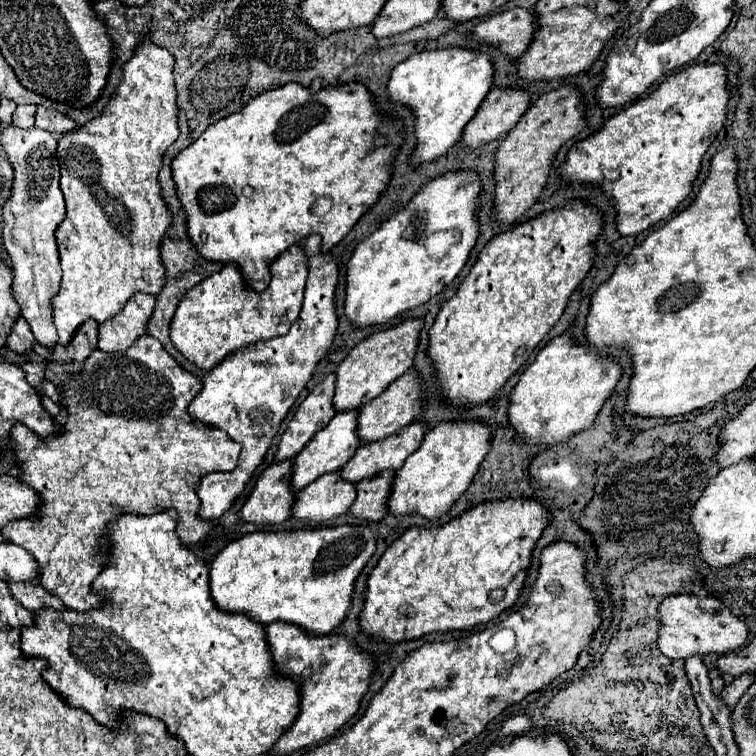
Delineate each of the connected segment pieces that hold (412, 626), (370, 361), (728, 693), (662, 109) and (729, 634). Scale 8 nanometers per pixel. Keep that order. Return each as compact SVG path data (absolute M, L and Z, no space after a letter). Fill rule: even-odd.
M498 500L498 504L478 504L478 508L470 508L470 512L464 512L462 516L438 528L408 528L384 552L384 556L368 576L366 602L360 616L362 630L372 634L374 638L396 644L432 632L468 630L476 624L500 616L518 600L528 576L532 550L548 522L550 512L540 500ZM498 586L506 590L506 596L500 600L492 600L490 592Z
M408 318L398 326L390 326L386 330L378 330L364 338L338 366L336 380L336 396L334 406L338 412L360 408L362 404L376 398L382 390L388 388L396 378L408 372L414 366L414 356L418 350L418 336L424 326L422 318Z
M754 672L740 674L740 676L736 676L736 678L734 678L734 682L732 682L732 684L728 684L728 686L722 690L720 698L722 698L730 708L734 708L734 706L736 706L736 702L740 700L740 696L748 690L748 686L750 686L752 682L754 682Z
M690 64L682 72L668 76L652 94L634 102L630 108L612 116L606 126L596 134L578 142L578 148L568 152L568 160L562 168L562 174L568 182L598 182L604 192L612 196L612 204L618 212L616 228L622 236L634 236L646 228L668 218L692 192L692 184L698 178L702 156L726 124L728 114L728 72L724 64Z
M678 594L670 596L660 604L662 628L658 636L658 648L668 658L690 658L730 654L746 644L748 626L744 620L736 618L730 608L716 596L696 596L696 594Z

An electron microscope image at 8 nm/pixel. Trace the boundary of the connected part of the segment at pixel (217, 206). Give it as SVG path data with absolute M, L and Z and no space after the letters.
M292 82L292 84L284 84L282 88L274 88L274 90L258 94L240 112L236 112L232 116L226 116L226 120L218 120L216 124L212 124L202 134L202 138L198 138L194 144L184 148L172 162L172 176L174 176L176 188L178 188L178 198L184 204L184 210L186 210L188 236L190 236L192 244L208 260L224 262L224 264L228 264L228 262L238 264L242 274L244 274L246 284L250 288L254 288L256 292L262 292L270 284L268 266L272 264L272 260L276 260L284 250L288 250L292 244L302 242L310 234L322 234L322 252L330 252L354 228L354 224L360 220L360 216L366 214L378 202L380 194L388 190L392 170L394 170L394 158L396 158L398 148L404 144L404 140L402 140L400 134L396 134L396 136L392 136L392 142L388 146L382 146L382 148L374 146L374 134L376 134L378 126L386 120L388 118L380 116L374 94L368 92L368 88L364 88L364 84L360 84L360 82L348 82L348 84L342 84L342 86L340 84L338 86L326 86L318 92L310 92L308 88Z

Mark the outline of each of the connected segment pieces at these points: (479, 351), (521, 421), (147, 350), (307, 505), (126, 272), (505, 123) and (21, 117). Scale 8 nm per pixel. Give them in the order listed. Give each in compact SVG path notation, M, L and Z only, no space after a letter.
M576 198L566 206L558 206L530 218L528 222L508 228L482 248L470 274L462 280L456 294L442 304L434 326L430 328L428 356L438 370L446 402L452 406L486 402L528 360L538 342L562 316L570 294L590 272L596 258L594 242L600 236L602 222L600 210Z
M570 332L556 336L538 352L536 360L522 372L520 382L512 390L508 416L518 432L518 440L556 446L572 434L590 428L622 374L624 368L614 358L578 346Z
M142 336L134 346L130 346L126 352L120 352L120 354L108 354L108 352L102 352L102 350L94 350L92 356L86 360L84 368L72 376L72 380L66 382L66 392L62 392L62 402L66 406L66 412L68 412L68 422L66 422L66 428L62 428L56 436L50 436L46 440L38 440L38 436L30 430L26 430L26 426L22 424L16 424L12 428L12 438L14 442L18 444L18 462L20 462L20 468L22 468L22 476L20 480L24 484L28 484L30 488L34 488L40 498L42 498L42 508L40 508L40 520L14 520L10 522L8 526L2 528L2 534L26 548L40 564L40 576L38 576L38 582L52 594L52 596L58 596L68 608L72 610L90 610L90 608L96 608L98 604L102 604L102 596L98 596L92 588L92 582L94 582L94 576L98 576L98 572L102 572L102 560L98 560L98 544L106 544L106 528L110 524L110 520L114 520L118 514L154 514L154 512L164 512L164 510L176 510L180 514L180 524L178 524L178 532L182 536L182 544L186 546L192 546L192 544L198 544L202 540L206 540L206 536L214 530L214 520L204 520L198 516L198 510L200 510L200 498L196 494L198 490L198 484L202 480L204 474L212 474L212 472L232 472L238 464L238 456L240 456L240 444L230 440L230 436L222 430L214 430L214 428L206 428L202 422L194 420L190 414L188 414L188 406L192 402L192 398L202 390L202 378L186 372L164 348L158 340L154 340L152 336Z
M328 472L298 492L292 516L296 520L326 522L346 514L352 502L354 484L342 480L340 472Z
M144 40L136 48L134 56L122 66L122 82L102 116L80 126L76 132L64 134L58 142L58 160L62 170L60 188L66 200L66 218L56 230L64 274L60 292L54 296L54 324L62 346L70 344L76 328L86 320L92 318L98 324L112 320L126 306L132 294L144 292L156 296L158 290L164 288L166 272L160 246L172 226L172 212L162 198L158 172L164 152L178 140L178 106L172 66L174 56L168 50Z
M492 88L476 116L466 124L462 146L474 150L508 134L520 122L520 116L524 116L530 108L530 98L530 90Z
M18 106L14 112L14 126L18 128L32 128L34 126L34 114L36 106Z

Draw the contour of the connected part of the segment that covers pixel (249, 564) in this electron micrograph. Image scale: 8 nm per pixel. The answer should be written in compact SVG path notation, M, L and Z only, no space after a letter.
M342 524L328 528L300 528L284 532L254 532L240 540L230 542L210 564L210 588L214 602L226 612L248 612L252 620L270 624L276 620L296 624L306 632L330 634L346 618L352 596L354 580L376 552L376 534L366 524Z

